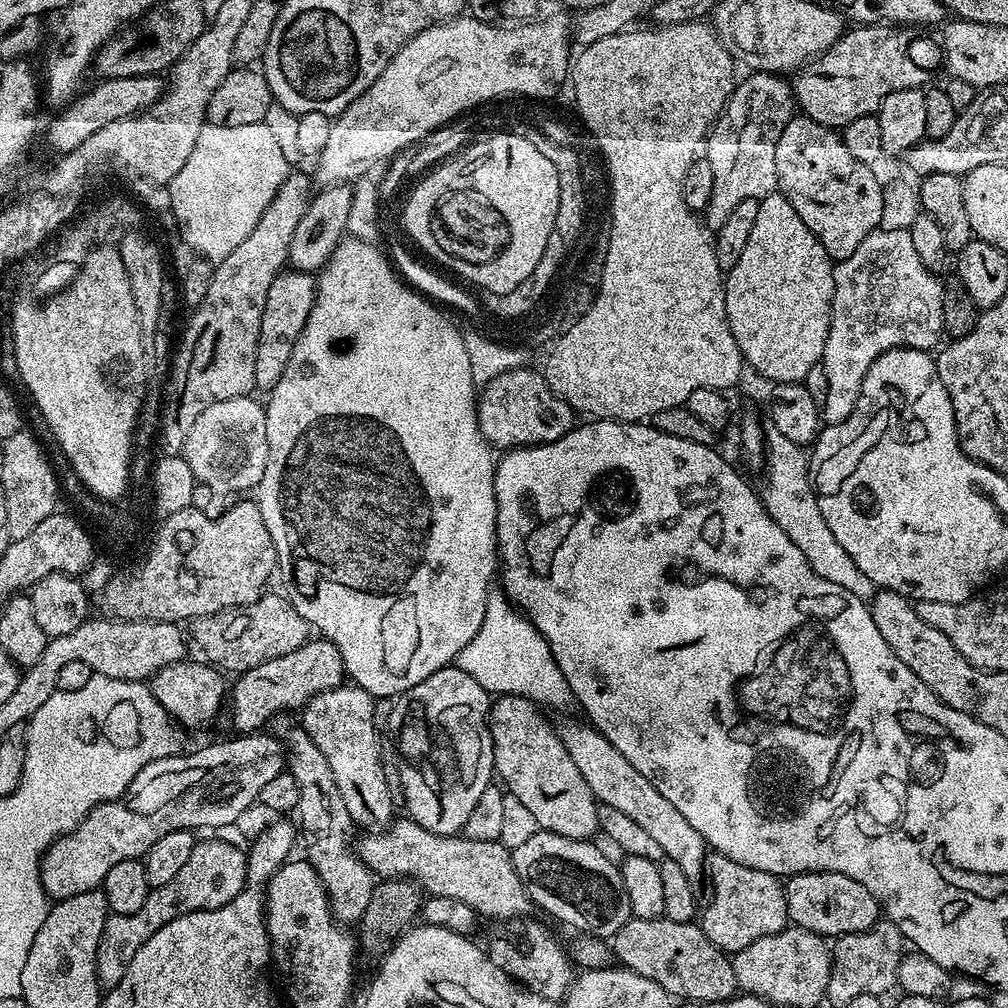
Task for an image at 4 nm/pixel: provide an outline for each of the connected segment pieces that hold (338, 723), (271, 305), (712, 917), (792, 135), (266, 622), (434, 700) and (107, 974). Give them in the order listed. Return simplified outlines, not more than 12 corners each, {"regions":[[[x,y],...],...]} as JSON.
{"regions":[[[341,686],[302,709],[353,825],[388,827],[394,805],[376,700]],[[313,273],[270,282],[254,354],[256,388],[278,386],[314,306]],[[709,855],[698,923],[723,952],[789,927],[785,881]],[[803,114],[778,138],[778,191],[833,262],[880,227],[884,184]],[[287,595],[191,621],[199,655],[239,674],[298,650]],[[449,666],[406,693],[403,807],[463,833],[494,780],[490,693]],[[201,839],[136,913],[109,915],[96,955],[101,985],[166,922],[226,906],[248,858]]]}

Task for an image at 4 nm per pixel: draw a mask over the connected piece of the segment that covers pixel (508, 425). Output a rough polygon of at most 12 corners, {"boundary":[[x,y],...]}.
{"boundary":[[539,371],[483,385],[480,432],[496,450],[562,438],[574,410]]}

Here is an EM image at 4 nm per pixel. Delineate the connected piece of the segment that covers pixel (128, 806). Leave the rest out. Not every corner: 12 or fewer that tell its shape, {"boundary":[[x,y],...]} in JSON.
{"boundary":[[267,731],[151,760],[45,850],[53,901],[168,832],[224,828],[285,771]]}

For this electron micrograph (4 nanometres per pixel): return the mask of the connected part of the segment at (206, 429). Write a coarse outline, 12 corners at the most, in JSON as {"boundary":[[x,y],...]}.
{"boundary":[[265,405],[198,414],[182,453],[197,484],[233,494],[266,474]]}

